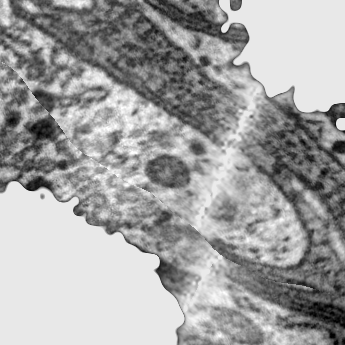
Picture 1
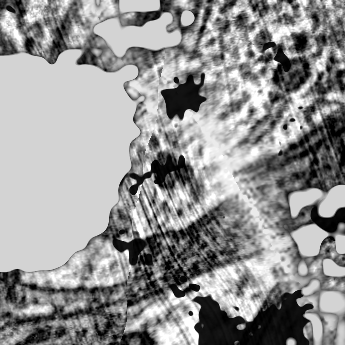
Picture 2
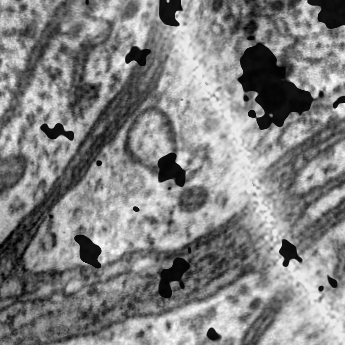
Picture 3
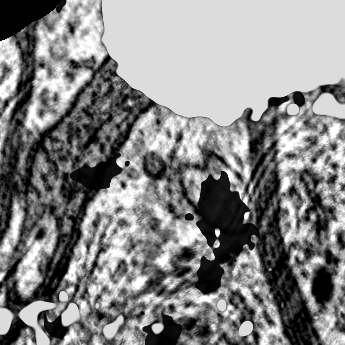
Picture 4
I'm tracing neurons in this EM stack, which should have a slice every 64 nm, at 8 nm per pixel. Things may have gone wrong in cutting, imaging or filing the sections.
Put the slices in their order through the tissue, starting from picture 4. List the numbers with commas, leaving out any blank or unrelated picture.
4, 3, 2, 1

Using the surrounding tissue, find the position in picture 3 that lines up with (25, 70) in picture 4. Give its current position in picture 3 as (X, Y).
(245, 342)

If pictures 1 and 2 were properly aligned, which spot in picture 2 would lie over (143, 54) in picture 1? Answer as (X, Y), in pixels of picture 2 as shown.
(281, 196)

